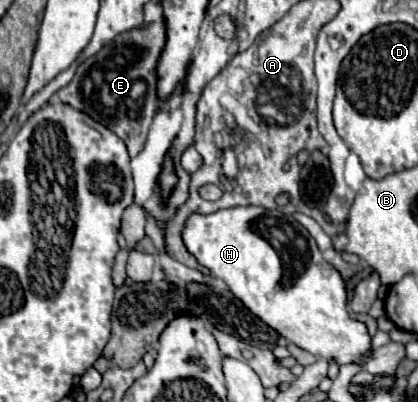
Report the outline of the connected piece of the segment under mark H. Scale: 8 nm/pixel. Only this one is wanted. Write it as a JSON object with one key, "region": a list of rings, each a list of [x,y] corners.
{"region":[[[237,206],[219,210],[215,214],[193,214],[183,230],[183,240],[187,250],[211,270],[215,278],[227,282],[231,292],[265,324],[275,328],[283,338],[293,342],[295,346],[321,356],[325,360],[333,360],[335,364],[351,364],[371,360],[371,336],[367,326],[351,316],[347,308],[347,286],[341,274],[319,256],[319,248],[311,234],[289,214],[281,210],[265,210],[257,206]]]}

